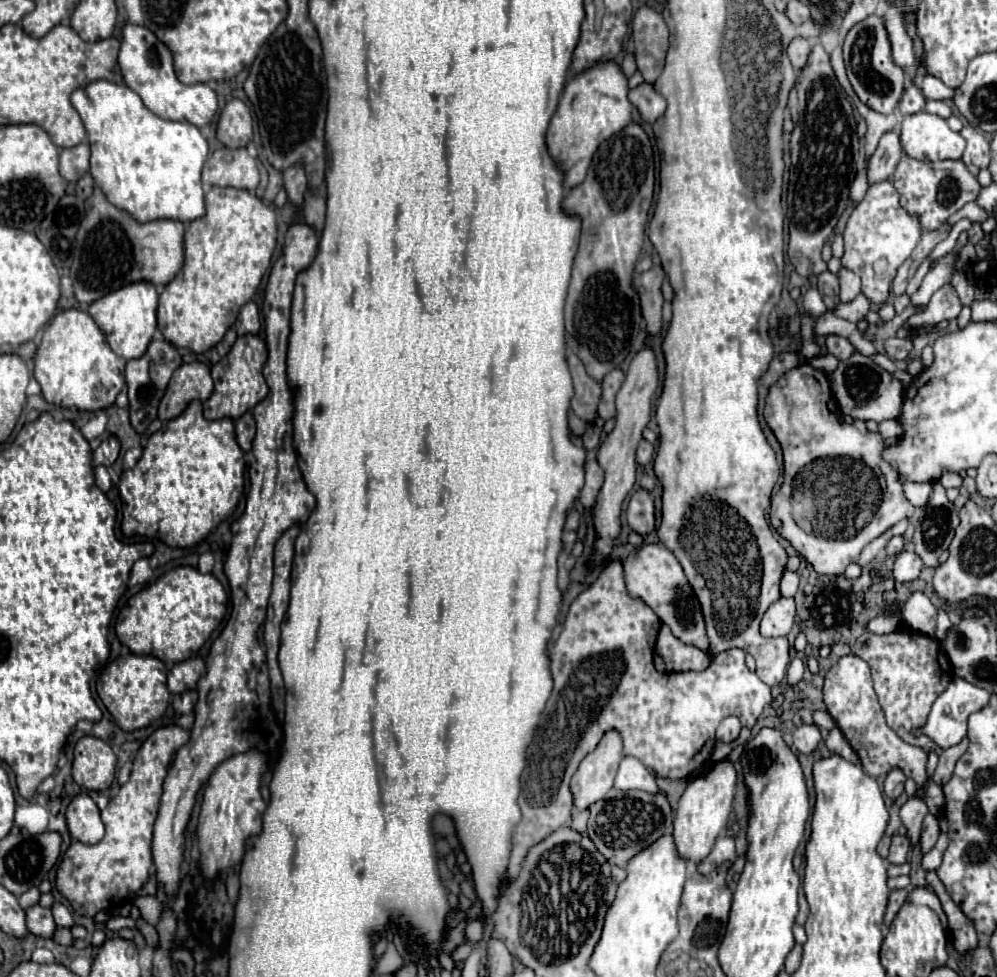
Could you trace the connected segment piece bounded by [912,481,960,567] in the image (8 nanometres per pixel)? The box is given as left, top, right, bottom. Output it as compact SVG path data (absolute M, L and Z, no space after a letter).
M936 481L928 503L922 507L914 523L914 551L922 557L926 567L936 567L938 557L948 549L954 531L960 523L956 507L948 501L946 489Z

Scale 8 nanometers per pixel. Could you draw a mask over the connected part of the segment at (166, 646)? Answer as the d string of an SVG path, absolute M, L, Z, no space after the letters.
M176 567L156 579L156 583L150 583L140 593L132 595L128 599L128 605L118 613L114 629L120 643L126 645L132 653L154 655L164 663L178 663L196 657L198 649L210 639L212 631L218 628L229 611L230 619L232 609L228 609L228 602L228 594L214 575L204 575L194 567Z

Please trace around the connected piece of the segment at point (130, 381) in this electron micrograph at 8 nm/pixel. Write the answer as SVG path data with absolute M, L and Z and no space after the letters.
M152 339L146 353L138 359L130 359L126 363L126 385L128 385L128 399L130 399L130 421L132 427L138 433L144 433L148 429L148 425L156 419L156 411L158 411L158 403L166 391L166 385L170 381L170 375L182 365L180 353L176 351L174 345L160 341L160 339Z

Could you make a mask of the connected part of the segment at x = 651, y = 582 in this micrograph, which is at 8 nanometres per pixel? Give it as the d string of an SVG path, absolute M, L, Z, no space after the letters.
M662 543L642 545L634 553L630 553L624 561L624 579L630 597L638 597L640 601L650 605L650 609L654 609L660 621L670 627L672 635L678 641L710 653L710 641L706 637L706 623L702 617L702 607L698 605L698 597L692 591L682 565Z

